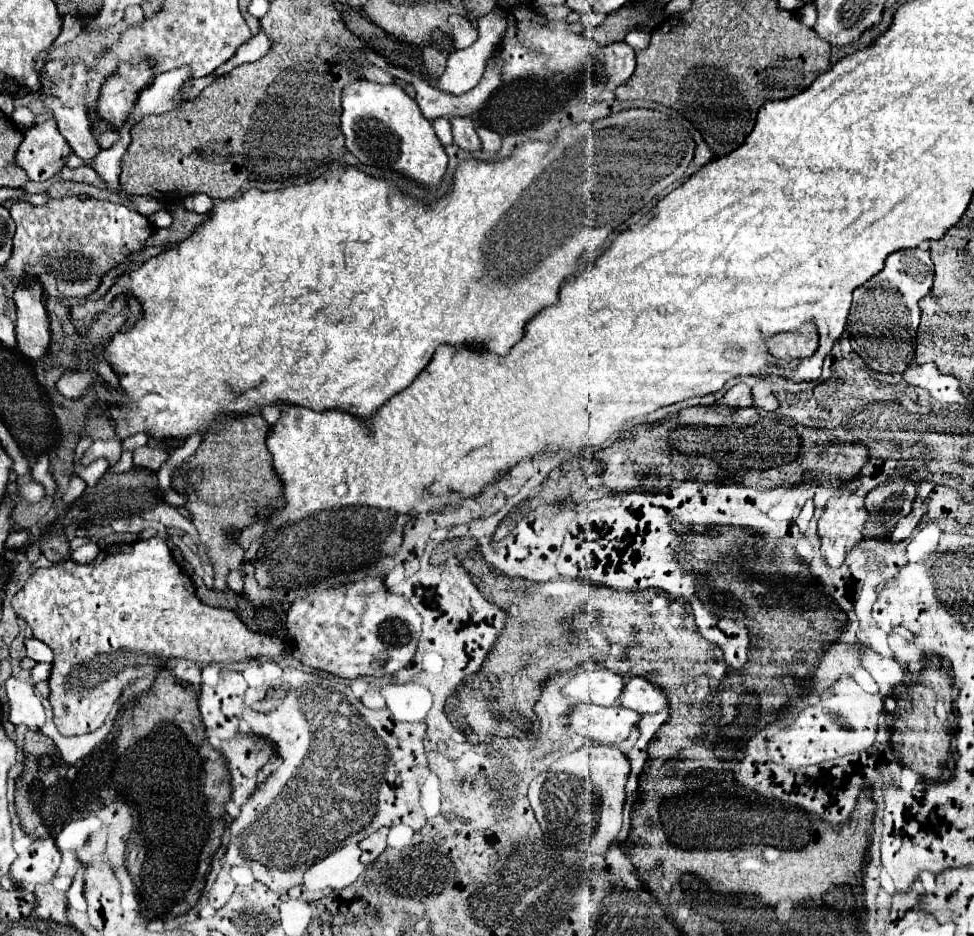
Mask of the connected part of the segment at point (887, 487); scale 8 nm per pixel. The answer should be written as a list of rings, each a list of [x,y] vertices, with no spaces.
[[[895,472],[889,482],[865,496],[869,520],[865,522],[863,538],[887,538],[893,532],[891,528],[911,512],[917,484],[907,476],[907,472]]]

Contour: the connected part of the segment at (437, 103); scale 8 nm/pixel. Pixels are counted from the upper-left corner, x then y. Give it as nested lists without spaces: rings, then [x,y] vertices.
[[[494,50],[487,60],[481,82],[473,90],[460,96],[439,92],[437,88],[429,86],[423,78],[405,74],[405,80],[409,84],[413,84],[413,88],[417,92],[415,102],[419,104],[423,116],[427,120],[435,120],[439,116],[466,117],[469,116],[469,112],[475,112],[477,108],[481,108],[481,104],[485,104],[485,100],[489,100],[491,92],[501,84],[501,68],[497,66],[495,52]]]

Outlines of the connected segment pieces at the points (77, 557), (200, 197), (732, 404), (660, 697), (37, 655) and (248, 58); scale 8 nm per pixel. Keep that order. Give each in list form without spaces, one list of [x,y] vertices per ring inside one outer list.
[[[87,542],[87,544],[81,546],[79,550],[71,552],[71,560],[79,562],[79,564],[87,564],[87,562],[91,562],[91,560],[97,556],[97,552],[99,552],[97,544],[95,544],[95,542]]]
[[[203,192],[189,194],[181,204],[183,204],[183,208],[187,208],[191,212],[197,212],[197,214],[207,214],[213,208],[213,200]]]
[[[739,382],[739,384],[731,386],[731,388],[723,394],[723,398],[721,398],[719,402],[725,404],[725,406],[729,406],[729,408],[747,408],[747,406],[753,404],[751,388],[749,388],[747,384]]]
[[[631,678],[621,694],[621,706],[641,714],[657,714],[667,706],[667,702],[665,692],[645,678]]]
[[[25,638],[25,650],[27,650],[27,656],[33,658],[35,662],[47,662],[51,664],[53,662],[53,650],[39,642],[37,638]]]
[[[259,32],[257,36],[253,36],[251,40],[247,40],[245,44],[241,44],[241,48],[235,52],[235,56],[217,68],[214,74],[222,76],[228,74],[241,64],[259,60],[259,58],[263,58],[269,52],[269,48],[271,48],[269,38],[263,32]]]

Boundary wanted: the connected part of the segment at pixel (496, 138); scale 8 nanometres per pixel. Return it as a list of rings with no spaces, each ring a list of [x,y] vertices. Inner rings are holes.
[[[477,128],[477,134],[483,142],[483,150],[487,154],[497,154],[501,148],[501,136],[497,132],[489,132],[489,128]]]

